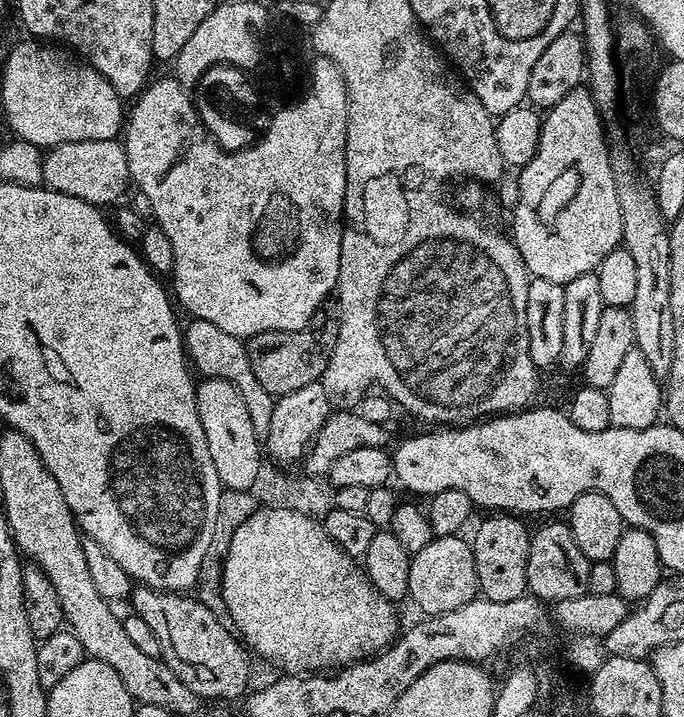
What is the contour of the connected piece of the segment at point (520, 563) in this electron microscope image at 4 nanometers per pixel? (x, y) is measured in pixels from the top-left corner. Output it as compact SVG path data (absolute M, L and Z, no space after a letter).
M492 514L489 520L484 520L476 528L476 537L471 537L470 543L474 554L476 567L476 587L479 595L490 602L514 602L514 598L528 592L526 578L526 558L528 557L528 537L530 528L523 524L523 519L512 514Z

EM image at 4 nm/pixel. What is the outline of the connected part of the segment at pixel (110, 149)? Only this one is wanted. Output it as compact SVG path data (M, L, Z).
M119 139L66 142L44 152L43 183L55 192L82 198L97 206L115 205L120 195L130 188L132 175L126 162L123 143Z

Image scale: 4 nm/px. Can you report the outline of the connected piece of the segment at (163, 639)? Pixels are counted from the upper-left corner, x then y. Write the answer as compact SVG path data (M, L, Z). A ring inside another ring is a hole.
M136 586L130 597L131 604L131 611L140 616L142 622L147 622L158 637L160 656L167 660L174 674L178 674L178 678L182 678L196 696L205 701L232 700L249 691L249 653L245 645L233 635L229 625L223 619L220 621L202 601L195 600L192 594Z

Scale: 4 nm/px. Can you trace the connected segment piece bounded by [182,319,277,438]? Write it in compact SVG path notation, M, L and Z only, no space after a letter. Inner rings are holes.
M193 319L191 323L192 325L189 328L185 327L182 332L186 356L191 367L197 373L200 371L201 377L217 376L230 382L230 386L238 386L238 394L242 394L242 398L246 402L246 411L250 413L250 422L253 424L257 436L267 437L277 397L269 394L259 384L258 378L254 378L254 370L250 370L250 358L245 341L234 334L226 334L226 330L214 326L214 322Z

